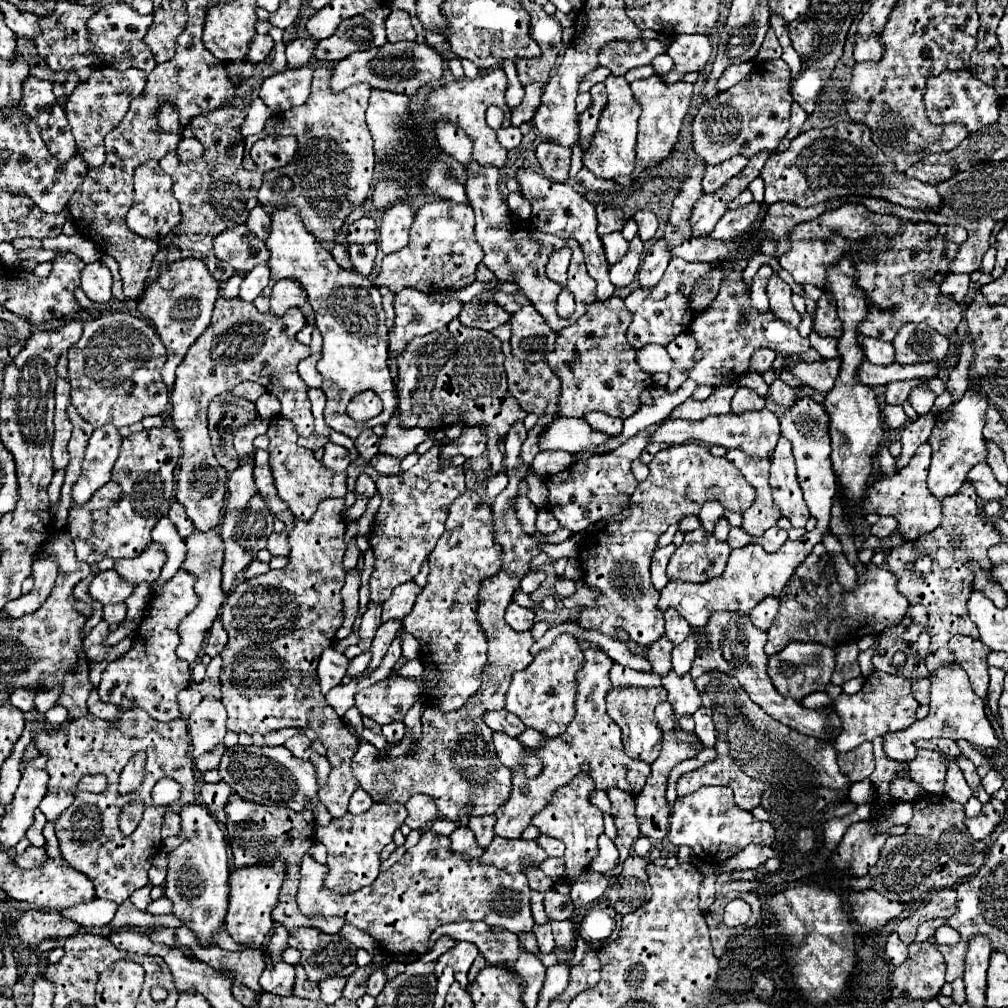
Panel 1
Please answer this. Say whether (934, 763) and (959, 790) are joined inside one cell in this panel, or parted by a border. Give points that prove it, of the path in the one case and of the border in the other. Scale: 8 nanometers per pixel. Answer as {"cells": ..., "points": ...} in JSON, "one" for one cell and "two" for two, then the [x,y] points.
{"cells":"two","points":[[944,794],[946,766],[948,766],[949,759]]}

